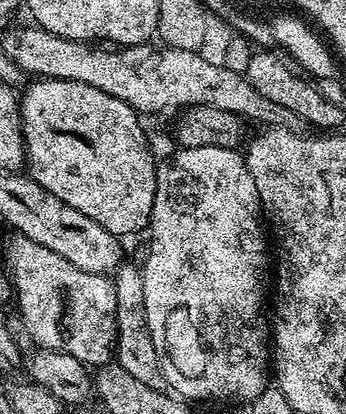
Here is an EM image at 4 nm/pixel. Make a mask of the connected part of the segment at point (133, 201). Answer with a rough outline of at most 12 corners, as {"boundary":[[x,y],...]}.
{"boundary":[[89,84],[19,97],[27,175],[127,238],[152,222],[141,117]]}

